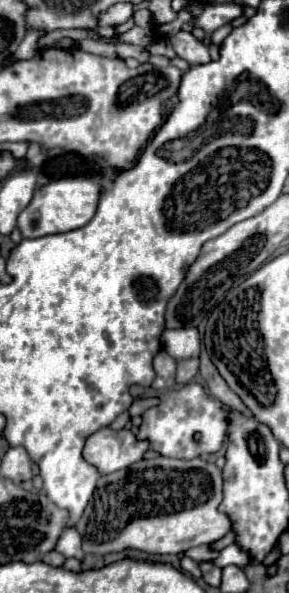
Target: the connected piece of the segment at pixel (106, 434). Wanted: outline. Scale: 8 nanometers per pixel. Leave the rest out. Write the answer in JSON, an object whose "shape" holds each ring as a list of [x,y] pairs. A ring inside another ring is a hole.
{"shape":[[[106,427],[98,429],[98,433],[92,433],[84,441],[82,457],[102,475],[108,475],[140,461],[146,451],[148,441],[138,441],[132,431],[112,431]]]}

